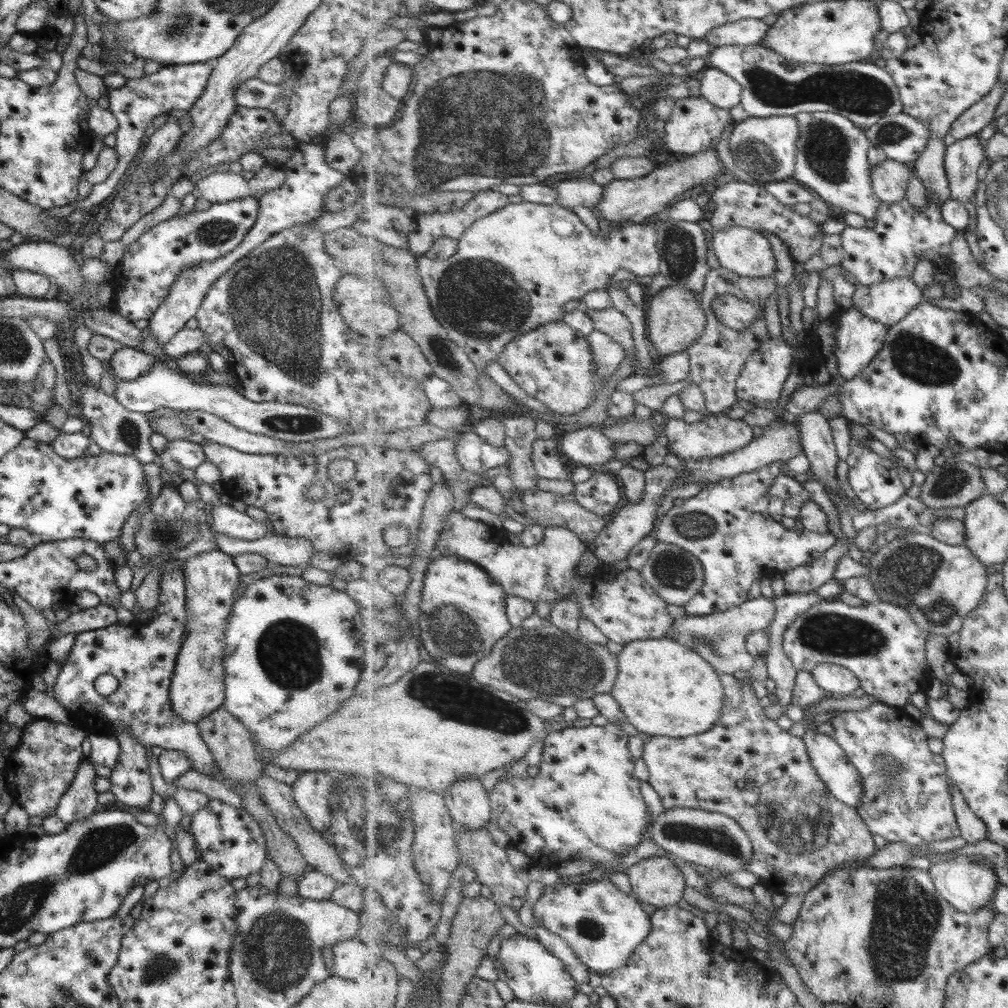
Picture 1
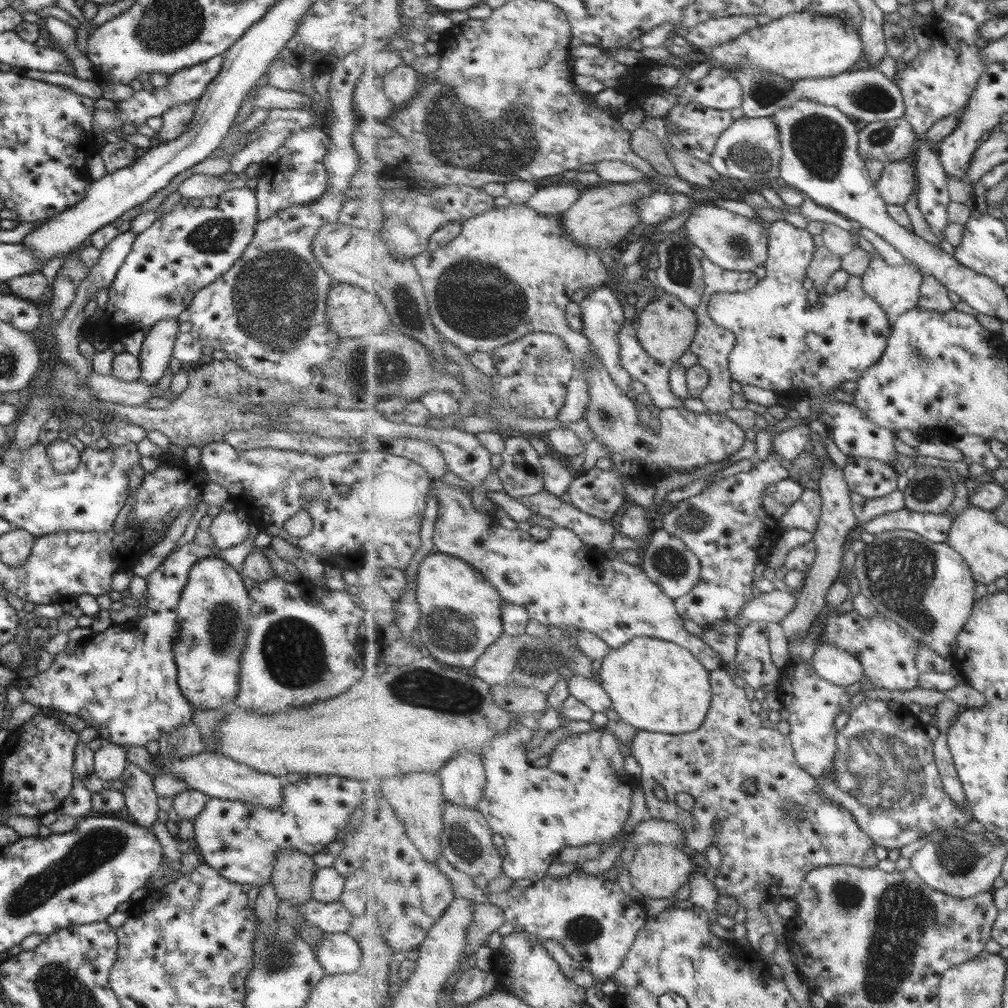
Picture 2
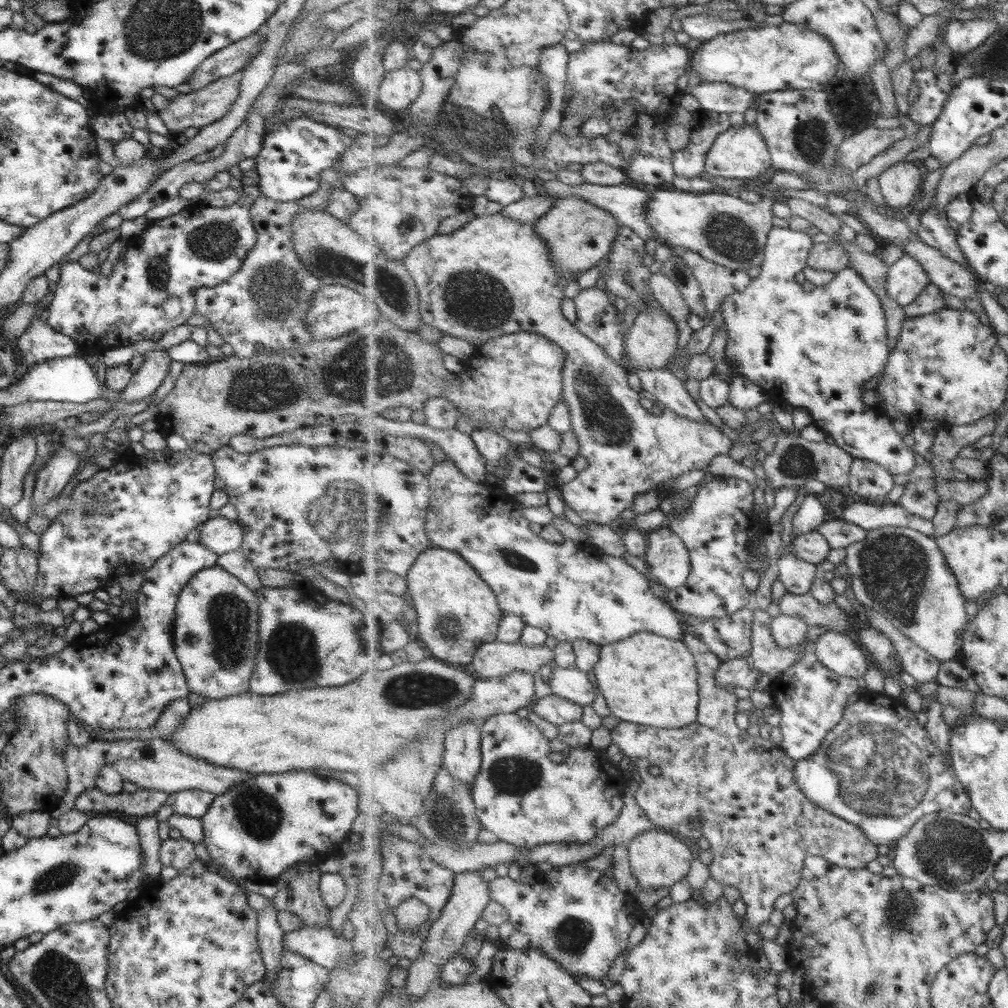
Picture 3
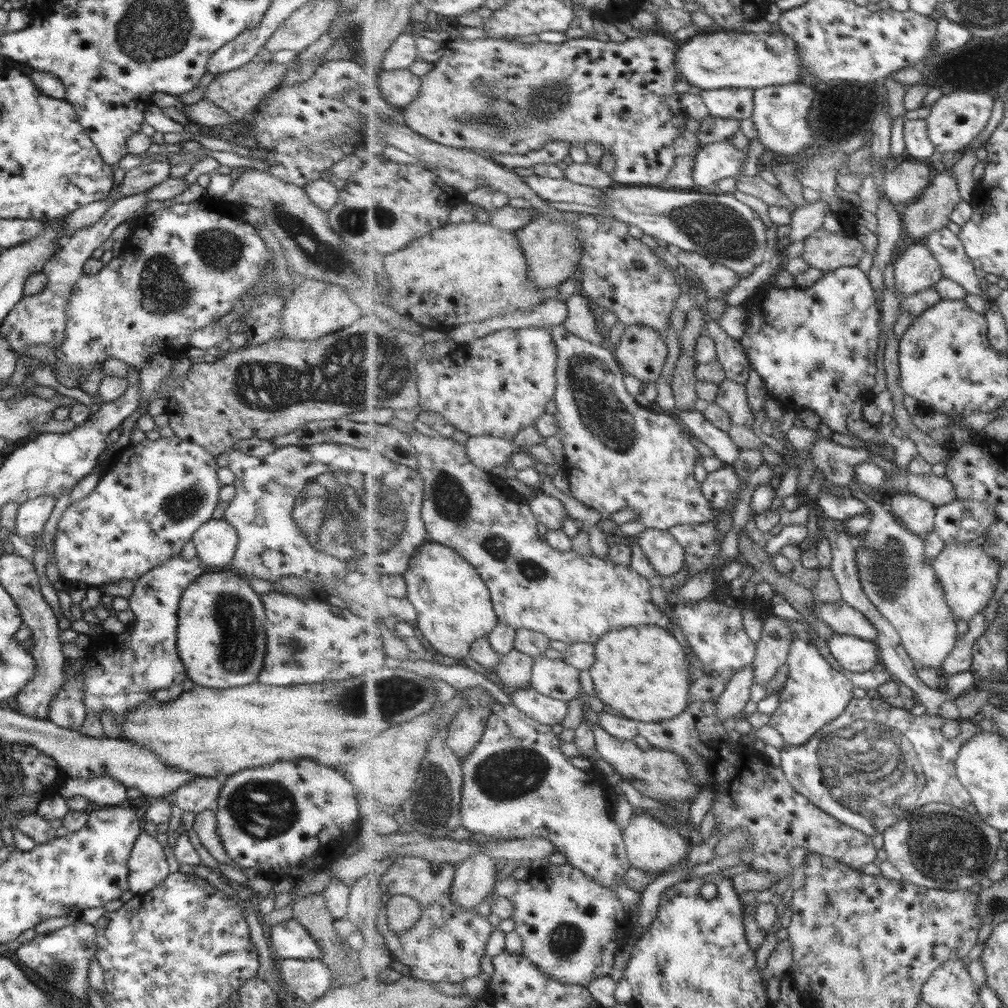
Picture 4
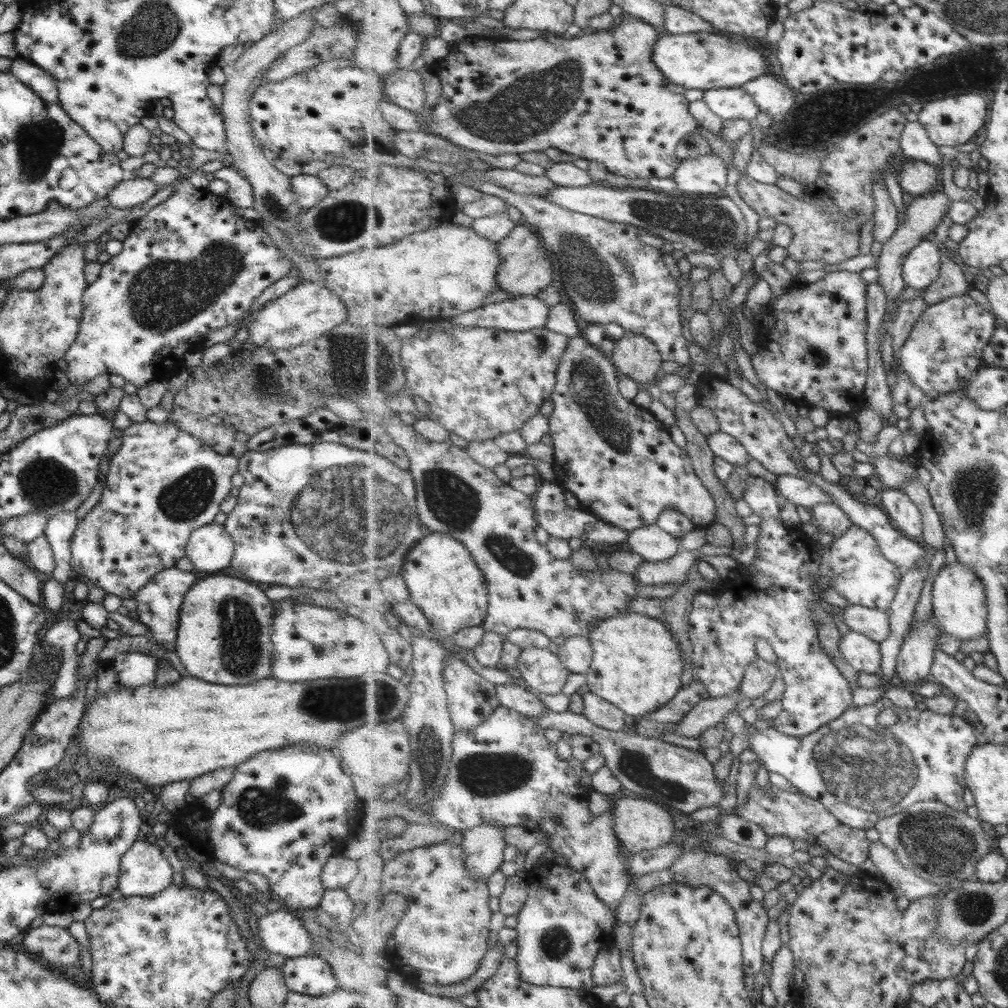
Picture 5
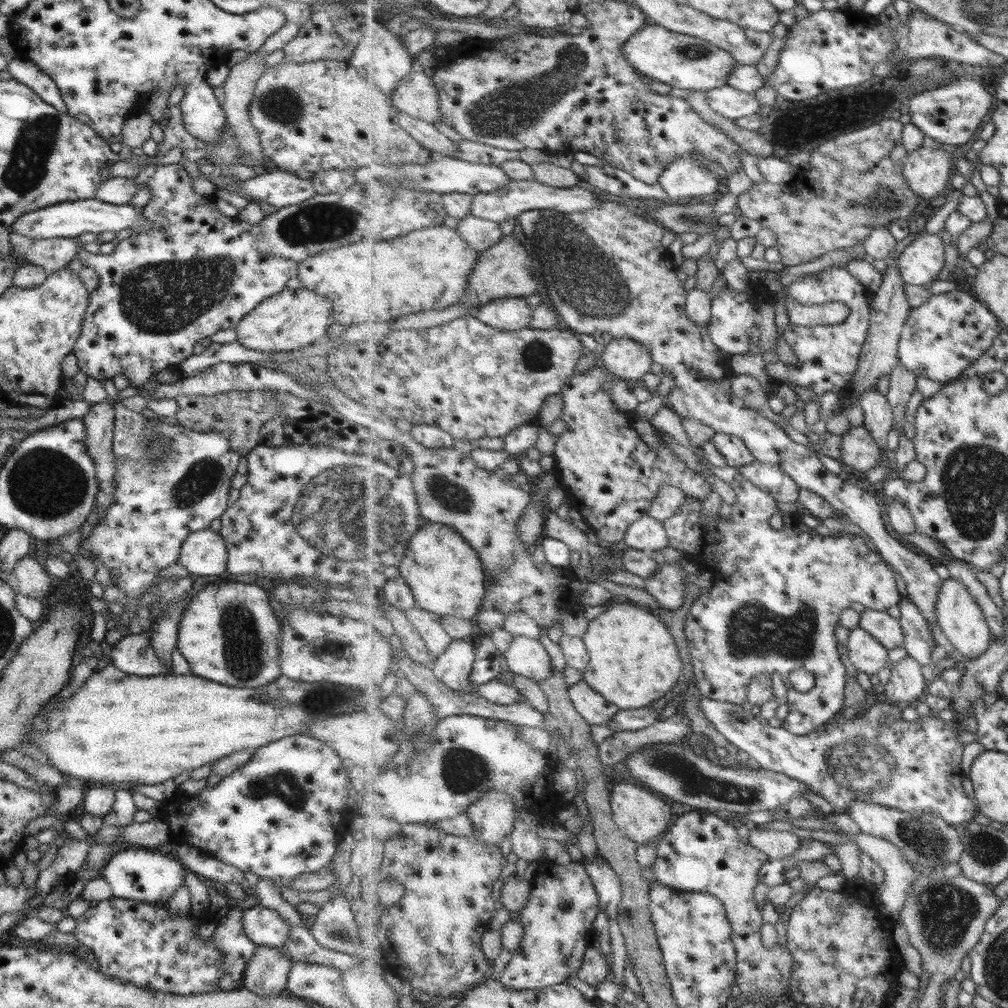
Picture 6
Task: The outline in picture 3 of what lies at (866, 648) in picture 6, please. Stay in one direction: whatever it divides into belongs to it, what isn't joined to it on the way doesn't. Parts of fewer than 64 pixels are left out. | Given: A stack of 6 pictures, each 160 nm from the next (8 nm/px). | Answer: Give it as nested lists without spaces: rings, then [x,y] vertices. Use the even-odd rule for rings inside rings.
[[[828,630],[813,643],[819,661],[845,677],[862,678],[869,668],[869,654],[851,634]]]

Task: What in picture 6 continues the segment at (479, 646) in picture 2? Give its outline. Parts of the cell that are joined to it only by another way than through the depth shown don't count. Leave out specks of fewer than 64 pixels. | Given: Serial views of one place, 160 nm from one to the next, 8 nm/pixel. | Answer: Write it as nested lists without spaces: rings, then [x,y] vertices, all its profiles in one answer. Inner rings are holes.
[[[424,521],[421,529],[411,539],[408,553],[405,554],[404,561],[401,562],[396,572],[409,583],[418,607],[427,610],[434,616],[447,617],[449,615],[449,617],[475,618],[475,614],[481,612],[488,580],[485,564],[481,563],[477,551],[453,527],[441,525],[440,522]]]

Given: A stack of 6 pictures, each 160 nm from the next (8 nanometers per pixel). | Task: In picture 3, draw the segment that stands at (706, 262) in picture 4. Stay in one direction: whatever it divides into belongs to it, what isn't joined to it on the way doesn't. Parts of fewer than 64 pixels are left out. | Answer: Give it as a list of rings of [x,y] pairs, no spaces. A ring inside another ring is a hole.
[[[686,251],[683,256],[700,282],[709,318],[713,318],[725,298],[744,291],[752,281],[747,271],[733,270],[717,264],[706,259],[701,253]]]

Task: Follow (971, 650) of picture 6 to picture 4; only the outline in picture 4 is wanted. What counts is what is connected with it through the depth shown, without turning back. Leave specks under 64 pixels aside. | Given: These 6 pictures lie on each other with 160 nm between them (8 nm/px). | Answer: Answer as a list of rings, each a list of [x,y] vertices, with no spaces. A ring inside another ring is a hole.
[[[955,542],[944,546],[943,552],[934,560],[933,568],[940,583],[944,586],[945,602],[951,608],[956,620],[965,620],[968,623],[977,614],[981,614],[989,600],[995,594],[999,584],[999,562],[989,556],[980,546],[969,546],[965,542]]]

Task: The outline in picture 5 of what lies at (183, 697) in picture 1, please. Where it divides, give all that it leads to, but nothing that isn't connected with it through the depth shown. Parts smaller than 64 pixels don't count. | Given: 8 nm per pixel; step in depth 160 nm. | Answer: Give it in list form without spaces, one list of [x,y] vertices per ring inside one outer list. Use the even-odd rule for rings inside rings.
[[[207,576],[196,580],[184,595],[176,626],[176,652],[189,677],[215,685],[243,686],[269,678],[271,674],[270,625],[273,604],[261,588],[229,576]]]

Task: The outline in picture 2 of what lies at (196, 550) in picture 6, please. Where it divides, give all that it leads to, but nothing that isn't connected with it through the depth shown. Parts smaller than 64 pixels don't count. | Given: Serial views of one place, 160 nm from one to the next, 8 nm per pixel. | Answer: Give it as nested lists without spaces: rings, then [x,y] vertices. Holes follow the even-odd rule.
[[[235,510],[231,512],[219,511],[212,517],[211,526],[207,528],[213,540],[213,546],[218,550],[226,550],[235,544],[241,544],[250,538],[254,532],[248,520],[239,520]]]

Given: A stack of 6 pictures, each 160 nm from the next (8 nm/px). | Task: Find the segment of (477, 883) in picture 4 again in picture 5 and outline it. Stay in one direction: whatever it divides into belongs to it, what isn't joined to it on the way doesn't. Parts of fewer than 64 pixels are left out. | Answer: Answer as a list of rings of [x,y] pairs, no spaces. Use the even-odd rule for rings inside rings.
[[[482,824],[463,832],[466,866],[474,878],[489,880],[504,863],[505,827]]]

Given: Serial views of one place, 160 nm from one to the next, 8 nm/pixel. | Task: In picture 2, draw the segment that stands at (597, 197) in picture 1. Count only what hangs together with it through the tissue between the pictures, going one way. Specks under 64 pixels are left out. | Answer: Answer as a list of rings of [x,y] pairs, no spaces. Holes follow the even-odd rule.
[[[556,180],[552,185],[539,187],[527,206],[533,207],[542,215],[561,216],[581,199],[583,189],[577,182]]]

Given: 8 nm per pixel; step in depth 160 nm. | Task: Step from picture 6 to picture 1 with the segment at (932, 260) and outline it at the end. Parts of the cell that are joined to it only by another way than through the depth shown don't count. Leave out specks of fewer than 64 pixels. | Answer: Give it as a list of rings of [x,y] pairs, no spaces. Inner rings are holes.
[[[892,278],[877,284],[856,285],[854,306],[889,330],[925,301],[911,278]]]

